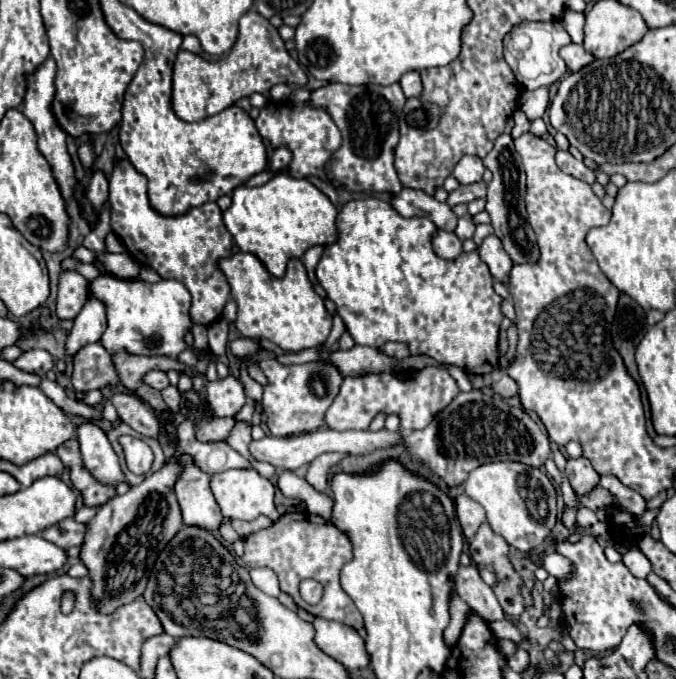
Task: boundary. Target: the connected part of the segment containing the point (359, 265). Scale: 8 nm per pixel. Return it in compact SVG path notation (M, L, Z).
M364 198L364 200L350 200L336 218L336 228L338 228L338 240L330 246L326 246L320 262L318 262L318 280L322 284L322 288L326 290L328 298L336 304L338 314L342 316L350 336L354 338L356 344L362 346L370 346L370 348L382 348L386 342L396 340L396 342L404 342L408 344L412 354L426 354L438 362L448 362L452 366L458 366L470 374L488 374L494 368L498 368L498 330L500 330L500 322L504 318L500 304L502 298L492 290L492 274L488 274L488 266L480 260L480 256L474 252L470 254L460 254L456 260L444 260L438 258L436 252L432 250L432 236L438 232L436 224L430 222L428 218L402 218L388 202L378 200L378 198Z

